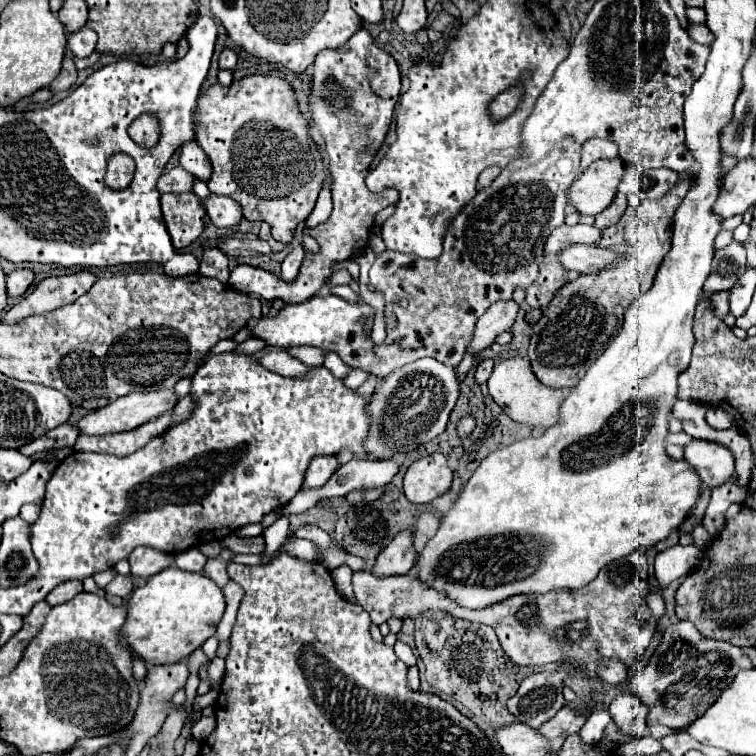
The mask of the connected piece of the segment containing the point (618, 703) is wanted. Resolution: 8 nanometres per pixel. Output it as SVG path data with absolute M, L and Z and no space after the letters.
M635 693L617 695L609 705L609 713L625 735L643 735L647 729L647 705Z

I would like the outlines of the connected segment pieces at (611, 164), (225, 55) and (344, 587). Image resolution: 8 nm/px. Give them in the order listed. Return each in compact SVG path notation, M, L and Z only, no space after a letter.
M621 159L595 161L571 183L567 203L573 205L579 215L601 213L613 201L623 169L625 165Z
M223 49L221 57L219 57L219 69L225 69L225 71L235 71L235 65L237 65L237 55L231 51L231 49Z
M339 565L335 569L331 569L331 577L335 581L335 589L337 593L347 599L347 601L353 601L355 595L353 595L353 585L351 585L351 577L353 577L353 571L349 565Z

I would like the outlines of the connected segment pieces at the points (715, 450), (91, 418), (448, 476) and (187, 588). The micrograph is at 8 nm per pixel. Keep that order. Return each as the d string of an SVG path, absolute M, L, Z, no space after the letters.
M691 439L691 443L685 447L685 461L709 489L731 483L735 479L733 457L725 447L719 447L717 443Z
M135 391L131 395L115 399L107 407L91 411L83 415L75 427L85 435L107 435L119 431L131 431L139 427L139 423L147 423L147 419L155 419L177 403L175 393L167 391Z
M431 453L409 465L405 473L405 495L411 503L429 503L441 497L453 483L453 471L441 453Z
M167 567L159 571L157 575L149 577L143 587L137 587L129 599L129 611L127 611L127 621L121 629L125 641L133 649L133 653L145 661L151 663L177 663L185 657L189 657L205 639L215 635L215 629L223 617L225 611L225 597L221 587L209 579L205 573L193 573L193 571L183 571L177 567Z

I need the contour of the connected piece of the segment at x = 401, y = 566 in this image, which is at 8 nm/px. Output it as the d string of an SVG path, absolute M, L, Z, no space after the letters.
M403 529L377 555L377 561L373 565L373 575L377 575L377 577L405 575L413 567L413 559L415 559L413 533L411 533L411 529Z

